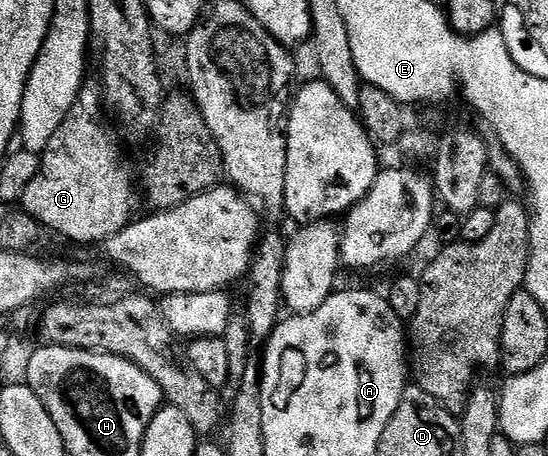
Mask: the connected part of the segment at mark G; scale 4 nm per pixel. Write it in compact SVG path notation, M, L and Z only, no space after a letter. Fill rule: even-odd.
M86 81L81 88L81 95L77 104L67 112L67 120L55 132L51 144L47 144L41 158L41 173L35 176L25 189L20 205L24 213L30 214L37 222L41 223L46 231L54 230L73 242L97 242L104 244L111 236L123 232L134 221L133 209L139 202L139 190L135 185L135 170L129 167L121 146L113 142L109 135L109 126L105 123L106 111L103 109L103 90L96 81Z

